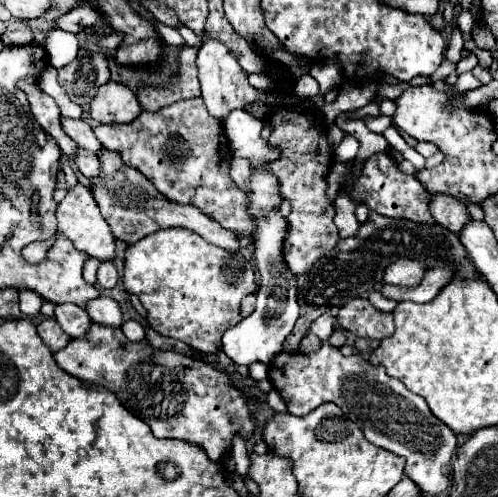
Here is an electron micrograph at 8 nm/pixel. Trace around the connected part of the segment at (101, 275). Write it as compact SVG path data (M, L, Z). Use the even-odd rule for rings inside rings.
M101 263L99 265L99 271L97 271L97 285L101 289L113 289L119 281L119 275L117 275L117 269L113 263Z

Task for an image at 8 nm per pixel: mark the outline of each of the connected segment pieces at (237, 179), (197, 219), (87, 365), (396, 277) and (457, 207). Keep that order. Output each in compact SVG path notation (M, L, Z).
M233 157L229 163L229 173L231 178L242 191L245 191L247 183L249 183L249 177L251 175L249 161L247 161L247 159Z
M101 149L97 153L97 157L99 157L101 173L95 181L91 181L89 189L91 189L95 201L101 209L103 219L109 223L115 239L131 245L131 243L135 243L135 241L139 241L139 239L143 239L143 237L159 231L159 229L185 227L185 229L199 233L205 241L217 245L217 247L223 247L227 251L239 249L239 239L237 239L235 233L221 229L219 223L215 223L213 219L203 215L193 205L175 205L175 203L167 201L161 193L155 191L151 181L147 181L147 177L143 177L143 173L125 165L117 153L111 153L109 149Z
M97 325L97 345L85 339L71 339L69 345L57 351L53 357L65 373L71 373L81 381L93 381L115 393L125 409L129 409L135 417L139 417L151 427L155 437L183 439L195 443L201 449L205 449L211 461L219 461L223 453L231 453L231 443L235 435L247 441L255 431L255 419L251 417L245 393L239 391L221 369L209 365L207 361L193 359L175 351L153 349L145 339L133 343L121 333L121 329L103 329L101 325Z
M399 259L399 261L395 261L393 265L387 267L385 283L399 285L399 287L415 287L423 279L425 271L427 269L423 269L423 265L419 265L419 261Z
M433 195L431 213L439 225L451 229L451 233L455 235L459 235L463 231L463 225L467 225L467 221L471 219L465 203L449 195Z

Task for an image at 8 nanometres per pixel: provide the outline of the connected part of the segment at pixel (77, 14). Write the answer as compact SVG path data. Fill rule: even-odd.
M77 5L73 7L69 13L61 15L59 19L55 19L53 29L61 29L61 31L69 31L69 33L81 33L85 27L91 25L99 25L101 23L101 15L95 7L91 5Z

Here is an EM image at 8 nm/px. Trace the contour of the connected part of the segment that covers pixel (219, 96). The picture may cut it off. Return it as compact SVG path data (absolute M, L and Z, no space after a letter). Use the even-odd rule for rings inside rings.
M215 39L205 41L203 47L199 49L197 71L199 71L199 83L201 83L201 97L207 105L207 111L211 113L211 117L215 117L221 123L227 119L227 113L231 109L243 109L247 103L251 103L259 95L257 89L249 85L247 73L241 69L237 59L229 53L229 49L223 43Z

